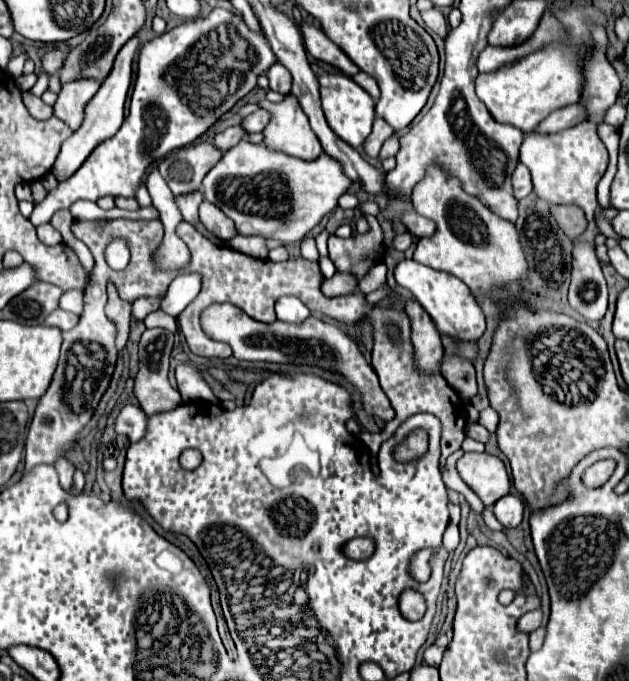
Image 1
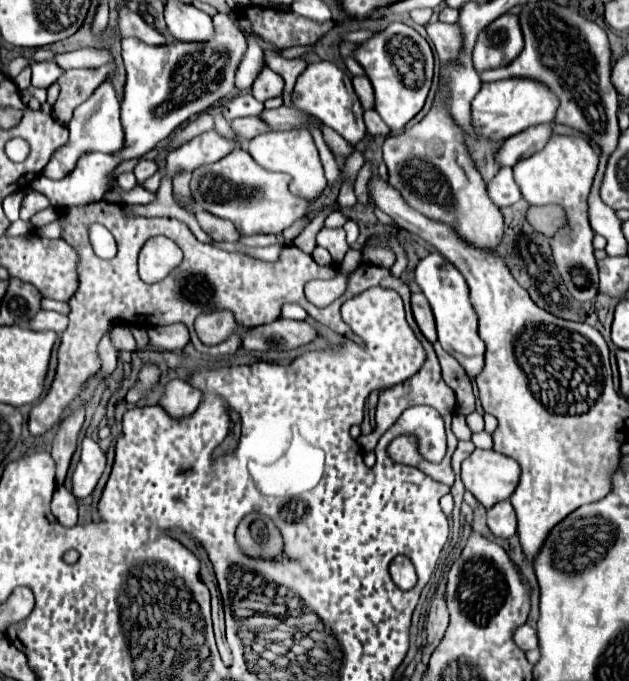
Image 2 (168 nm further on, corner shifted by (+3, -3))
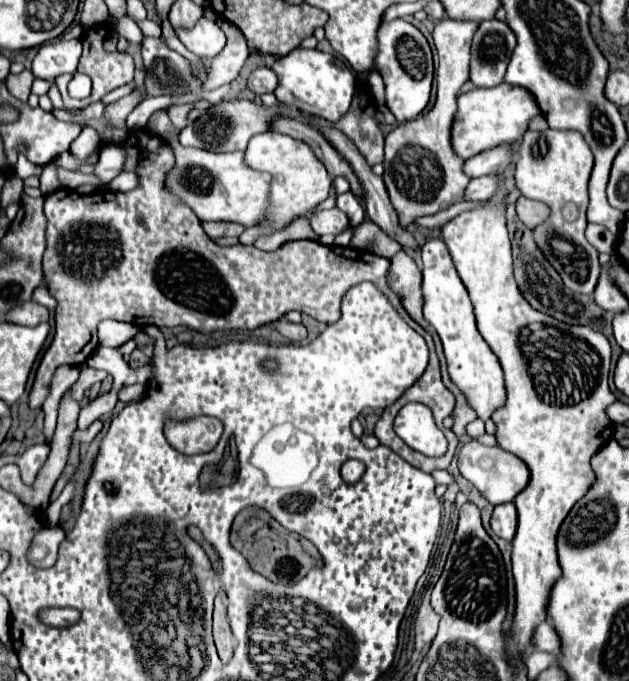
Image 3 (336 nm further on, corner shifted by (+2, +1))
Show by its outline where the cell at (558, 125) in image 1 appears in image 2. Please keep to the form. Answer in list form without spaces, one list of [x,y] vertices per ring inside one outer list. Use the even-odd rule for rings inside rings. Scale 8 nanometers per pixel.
[[[552,124],[532,126],[516,136],[510,136],[506,142],[502,142],[498,152],[494,154],[494,160],[498,160],[500,168],[504,168],[504,166],[512,168],[518,160],[528,158],[528,156],[536,154],[538,150],[542,150],[550,136],[552,136]]]

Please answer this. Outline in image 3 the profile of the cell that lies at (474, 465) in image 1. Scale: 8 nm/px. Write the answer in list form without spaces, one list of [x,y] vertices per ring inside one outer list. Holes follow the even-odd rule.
[[[475,440],[467,442],[459,452],[459,472],[463,478],[467,478],[493,506],[513,502],[513,498],[527,486],[529,482],[529,468],[523,460],[519,460],[515,454],[509,454],[507,450],[499,446],[483,446]]]

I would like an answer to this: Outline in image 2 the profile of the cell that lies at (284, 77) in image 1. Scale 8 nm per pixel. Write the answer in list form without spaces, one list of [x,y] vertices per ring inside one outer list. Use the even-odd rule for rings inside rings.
[[[264,68],[252,84],[252,94],[260,102],[264,102],[268,98],[282,96],[282,90],[284,90],[284,80],[276,72],[272,72],[270,68]]]

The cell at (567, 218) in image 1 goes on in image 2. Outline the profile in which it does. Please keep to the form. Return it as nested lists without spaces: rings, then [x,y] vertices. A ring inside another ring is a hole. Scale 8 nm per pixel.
[[[530,206],[526,212],[526,220],[536,232],[554,236],[554,230],[566,224],[566,214],[558,206]]]

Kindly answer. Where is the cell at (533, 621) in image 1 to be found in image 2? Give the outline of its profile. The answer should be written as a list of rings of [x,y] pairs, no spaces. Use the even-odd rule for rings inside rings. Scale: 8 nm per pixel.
[[[528,624],[520,626],[516,632],[514,632],[514,640],[516,644],[522,648],[522,650],[534,650],[538,648],[538,636],[536,636],[536,630]]]

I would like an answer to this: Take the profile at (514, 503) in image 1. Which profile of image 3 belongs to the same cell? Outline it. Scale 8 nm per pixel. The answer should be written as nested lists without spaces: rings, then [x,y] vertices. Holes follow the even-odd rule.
[[[513,502],[495,506],[493,516],[491,516],[491,528],[499,538],[513,540],[515,528],[517,528],[517,510]]]

